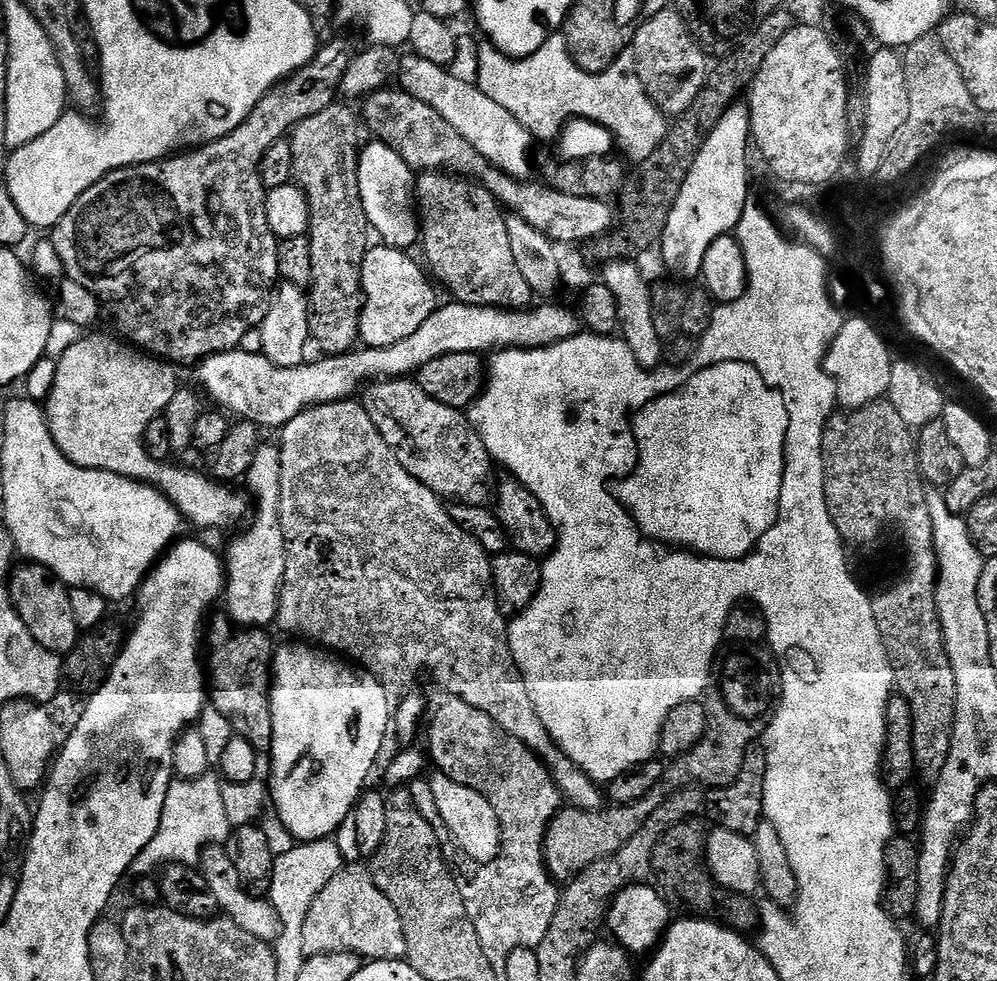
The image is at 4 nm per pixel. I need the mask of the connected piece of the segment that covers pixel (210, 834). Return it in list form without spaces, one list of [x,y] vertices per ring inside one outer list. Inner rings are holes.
[[[205,774],[193,780],[173,779],[166,794],[166,806],[162,806],[158,834],[154,834],[150,846],[146,846],[146,850],[142,850],[140,857],[132,863],[133,873],[152,874],[165,864],[199,865],[200,854],[209,844],[223,845],[227,841],[233,826],[222,807],[221,781],[213,776]]]

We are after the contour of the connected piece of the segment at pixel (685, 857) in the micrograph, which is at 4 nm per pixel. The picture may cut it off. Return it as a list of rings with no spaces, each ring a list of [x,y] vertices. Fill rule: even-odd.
[[[700,818],[684,820],[678,826],[666,830],[662,838],[658,838],[658,846],[654,846],[654,858],[652,859],[652,876],[657,889],[673,905],[685,908],[685,913],[695,914],[697,917],[705,920],[715,920],[717,924],[724,925],[725,928],[731,928],[732,931],[741,934],[752,934],[757,931],[760,923],[760,909],[747,896],[740,895],[739,892],[729,892],[728,889],[720,887],[717,884],[711,872],[708,871],[708,862],[704,859],[704,848],[708,844],[709,829],[704,828],[705,821]]]

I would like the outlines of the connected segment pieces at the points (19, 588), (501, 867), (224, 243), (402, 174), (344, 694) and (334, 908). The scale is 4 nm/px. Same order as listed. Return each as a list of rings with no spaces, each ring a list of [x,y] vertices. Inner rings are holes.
[[[24,562],[13,567],[6,587],[18,618],[26,622],[26,630],[34,634],[34,642],[38,642],[38,646],[46,646],[46,650],[57,654],[67,654],[76,648],[82,630],[74,622],[74,609],[70,607],[70,589],[67,584],[63,584],[42,565]]]
[[[459,698],[445,699],[445,704],[432,716],[432,725],[428,728],[427,755],[436,763],[435,767],[444,772],[454,782],[462,786],[470,786],[470,790],[478,790],[490,806],[494,806],[494,814],[498,814],[500,823],[500,853],[494,862],[478,864],[454,842],[454,834],[444,831],[442,814],[438,814],[438,806],[434,806],[434,794],[428,789],[427,783],[420,782],[415,785],[414,795],[420,813],[434,826],[440,848],[444,852],[444,859],[458,873],[460,893],[466,902],[466,910],[474,922],[474,930],[481,933],[482,954],[490,958],[493,964],[503,965],[514,946],[514,940],[504,936],[504,932],[520,932],[524,924],[520,920],[541,920],[547,922],[554,918],[558,910],[561,889],[557,881],[548,874],[548,867],[544,865],[544,835],[562,807],[560,788],[554,782],[552,773],[540,757],[535,756],[518,738],[506,734],[490,714],[482,714],[470,702],[462,702]]]
[[[340,36],[337,40],[332,40],[329,44],[321,43],[316,49],[316,53],[306,62],[306,66],[299,68],[283,82],[276,85],[272,91],[267,92],[250,110],[250,114],[230,134],[226,134],[217,140],[211,140],[209,144],[202,144],[185,151],[183,154],[173,155],[171,158],[155,160],[149,164],[131,164],[129,168],[119,168],[110,174],[106,174],[90,190],[86,190],[66,210],[66,214],[56,223],[55,228],[51,229],[50,239],[54,250],[58,252],[58,258],[64,267],[64,276],[69,280],[78,282],[78,286],[86,286],[90,294],[99,300],[100,307],[105,313],[112,315],[112,320],[116,323],[116,328],[125,341],[131,342],[137,349],[151,354],[161,361],[171,362],[173,365],[191,365],[193,362],[205,360],[207,356],[213,356],[219,352],[231,352],[239,349],[242,338],[250,331],[259,329],[264,320],[265,311],[274,295],[274,289],[280,280],[278,270],[278,250],[280,241],[270,230],[270,222],[266,222],[266,206],[268,192],[262,186],[260,177],[260,163],[266,150],[274,146],[274,142],[285,139],[293,128],[298,126],[306,118],[314,118],[314,114],[322,114],[332,104],[337,103],[341,95],[340,83],[344,77],[346,66],[356,57],[358,45],[346,37]]]
[[[372,140],[364,149],[359,151],[358,184],[359,196],[362,198],[363,212],[367,216],[369,227],[383,239],[385,247],[397,248],[400,251],[407,251],[416,243],[419,243],[419,215],[414,207],[415,199],[415,173],[406,162],[403,162],[400,155],[394,153],[384,143]]]
[[[288,642],[275,649],[274,659],[270,665],[272,669],[272,780],[270,779],[270,804],[280,815],[286,830],[300,842],[327,840],[335,837],[345,819],[351,817],[353,808],[360,798],[360,793],[365,791],[368,780],[368,771],[376,764],[380,751],[384,748],[384,739],[390,736],[390,708],[388,712],[388,699],[390,693],[382,687],[373,676],[359,666],[353,666],[347,659],[333,654],[319,646],[308,642]]]
[[[344,866],[314,898],[303,923],[303,949],[307,957],[335,952],[353,952],[368,962],[404,960],[407,957],[402,918],[398,918],[394,902],[378,890],[371,871],[362,867]]]

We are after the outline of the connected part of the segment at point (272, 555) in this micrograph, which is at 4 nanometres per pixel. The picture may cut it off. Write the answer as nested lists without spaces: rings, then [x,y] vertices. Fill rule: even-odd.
[[[261,443],[248,470],[247,484],[247,495],[256,499],[256,506],[254,502],[252,525],[229,542],[228,557],[225,555],[222,560],[226,573],[226,612],[237,625],[264,630],[276,619],[280,587],[286,574],[286,550],[280,525],[280,449],[275,443]]]

